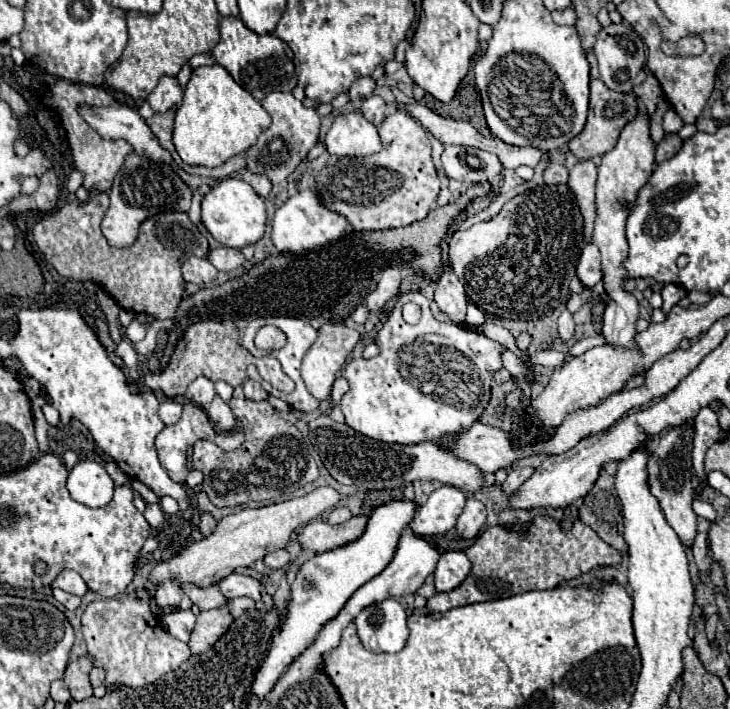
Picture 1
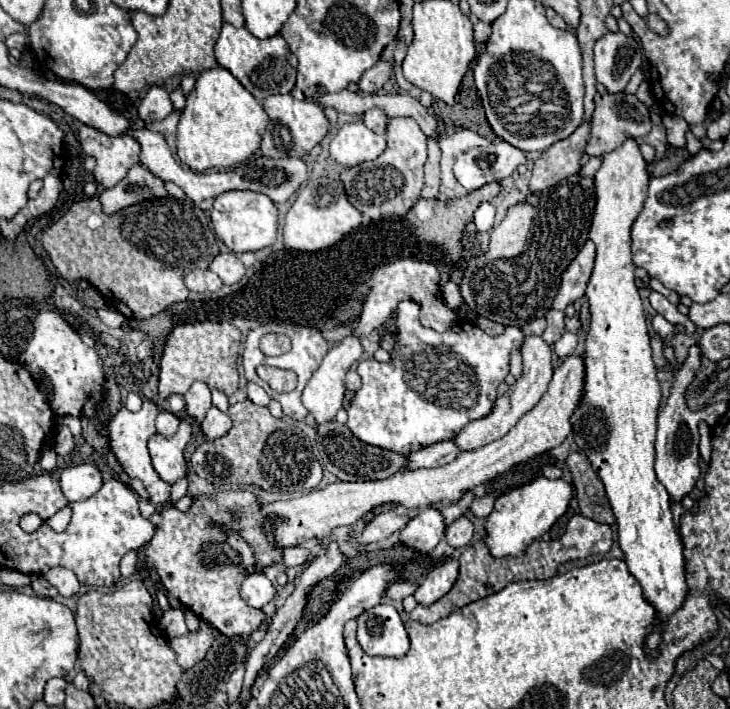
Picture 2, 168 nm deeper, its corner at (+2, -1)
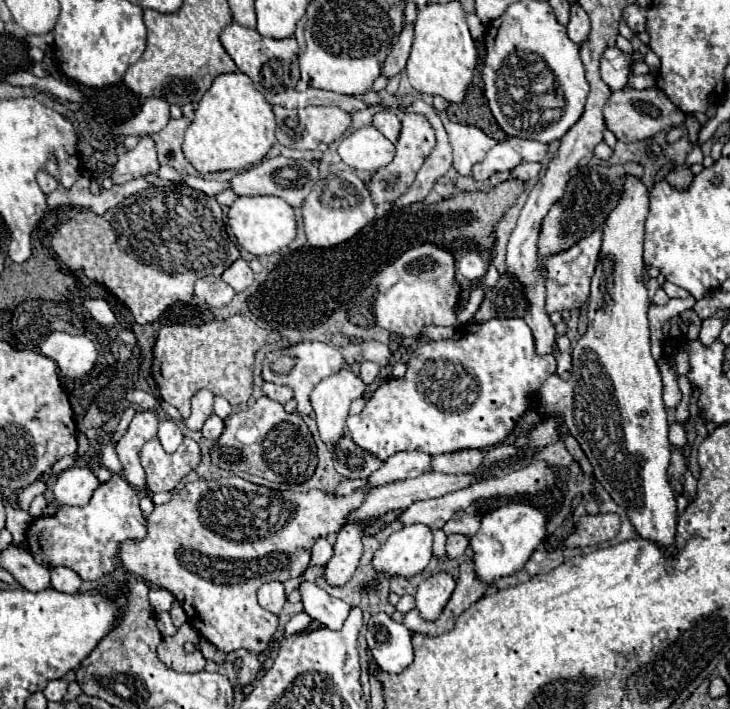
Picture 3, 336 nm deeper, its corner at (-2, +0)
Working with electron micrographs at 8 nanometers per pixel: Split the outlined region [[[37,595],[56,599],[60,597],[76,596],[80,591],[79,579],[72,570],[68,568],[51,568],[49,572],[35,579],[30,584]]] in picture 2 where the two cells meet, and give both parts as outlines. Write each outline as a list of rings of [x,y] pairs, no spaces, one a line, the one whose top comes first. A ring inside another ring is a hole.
[[[51,568],[49,572],[45,572],[41,577],[59,591],[60,597],[76,596],[80,591],[79,579],[68,568]]]
[[[39,576],[38,579],[35,579],[35,581],[30,584],[30,586],[37,595],[56,600],[60,598],[59,591],[57,591],[54,586],[51,586],[51,584],[48,584],[46,580],[42,579],[41,576]]]

